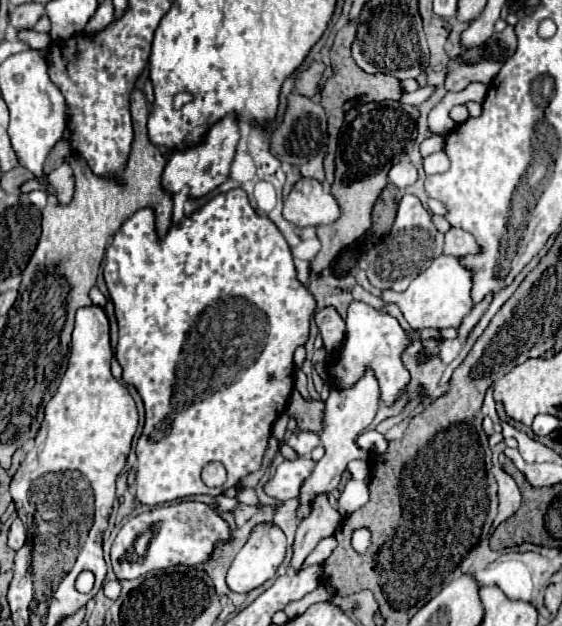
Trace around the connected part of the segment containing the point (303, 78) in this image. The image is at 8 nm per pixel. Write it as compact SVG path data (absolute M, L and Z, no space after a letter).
M311 63L305 71L301 71L295 79L295 91L305 95L305 97L315 97L317 93L317 85L319 85L319 79L325 71L325 65L323 63Z

